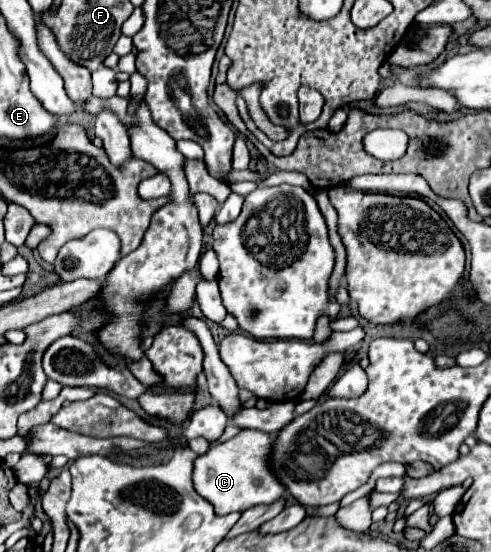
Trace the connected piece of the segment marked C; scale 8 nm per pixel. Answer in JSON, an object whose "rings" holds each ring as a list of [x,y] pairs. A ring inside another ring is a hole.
{"rings":[[[242,430],[236,438],[210,448],[194,460],[194,486],[200,496],[214,504],[216,514],[244,512],[258,504],[272,504],[286,488],[272,472],[274,436],[260,430]]]}

